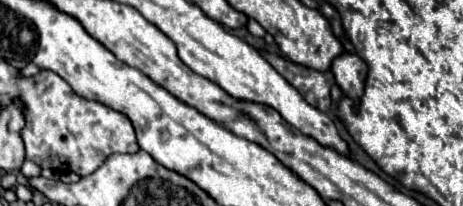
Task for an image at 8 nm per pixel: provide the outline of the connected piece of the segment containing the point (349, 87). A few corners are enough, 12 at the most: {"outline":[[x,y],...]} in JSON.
{"outline":[[344,51],[332,61],[342,93],[362,95],[366,63]]}

